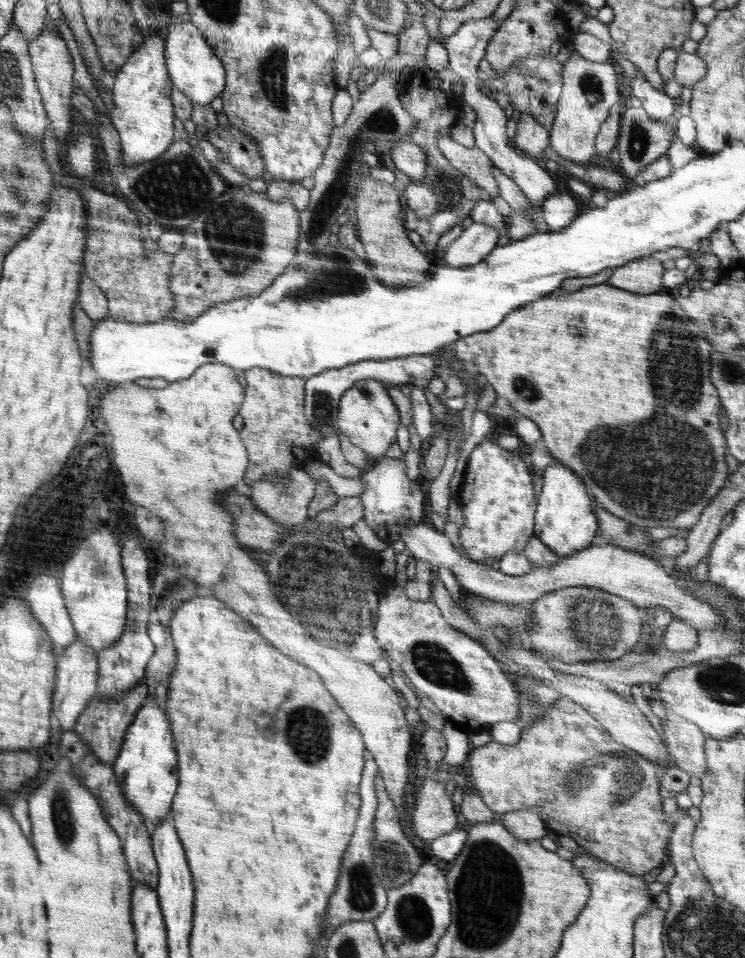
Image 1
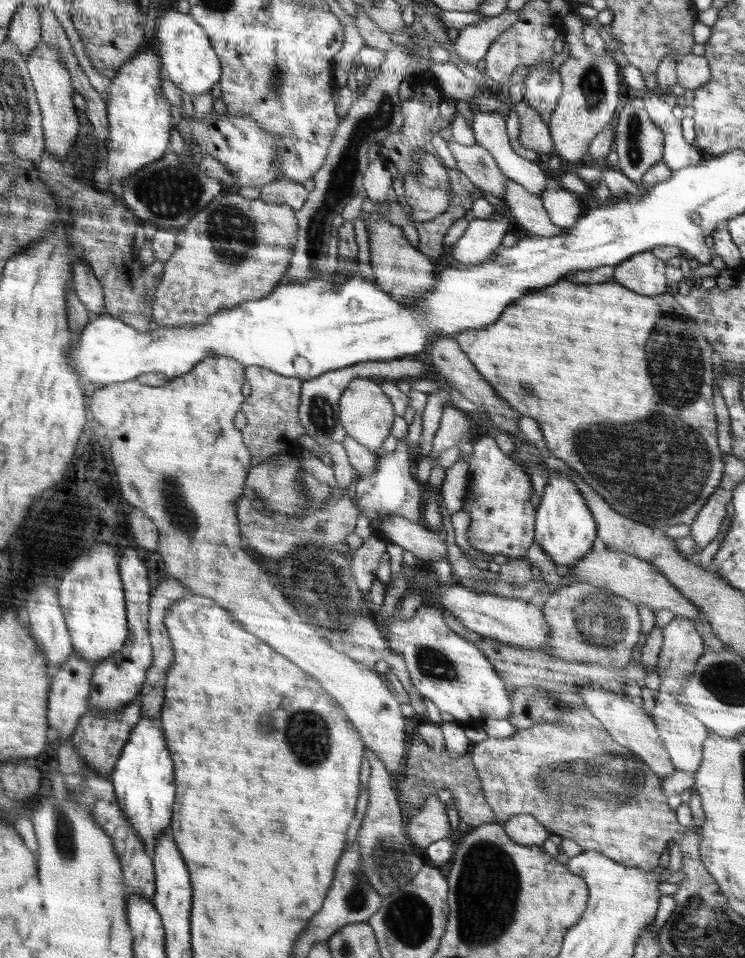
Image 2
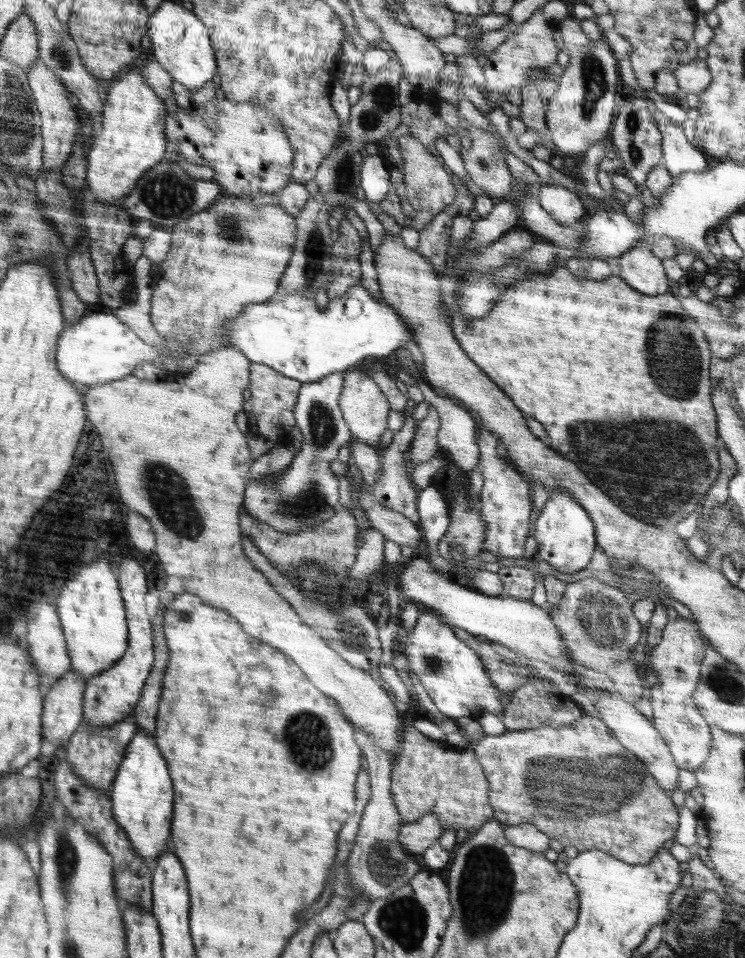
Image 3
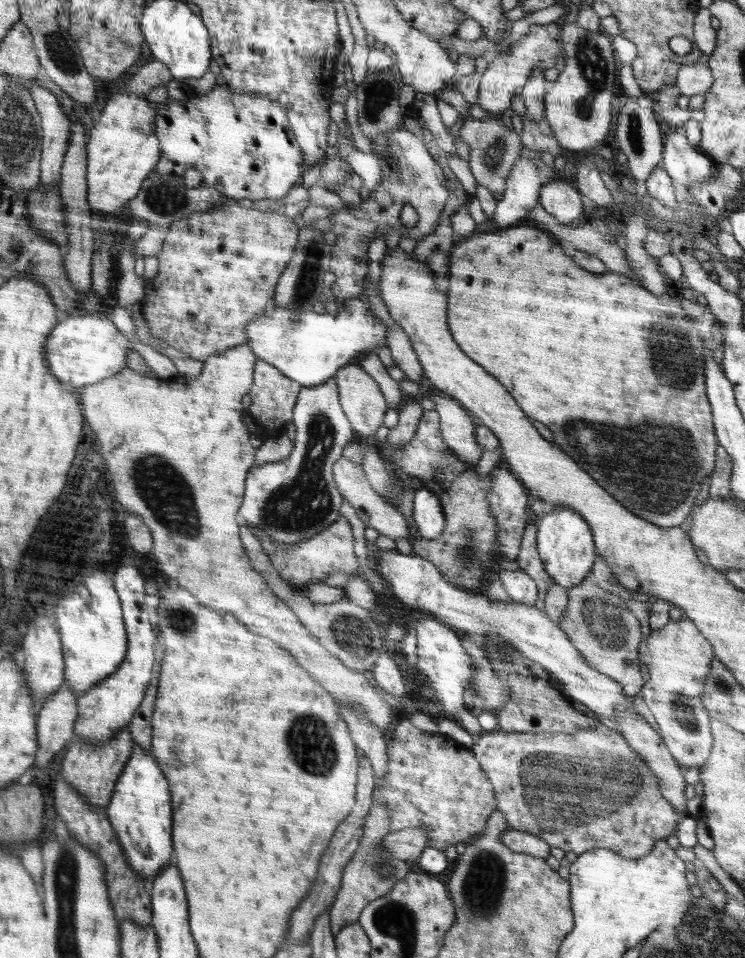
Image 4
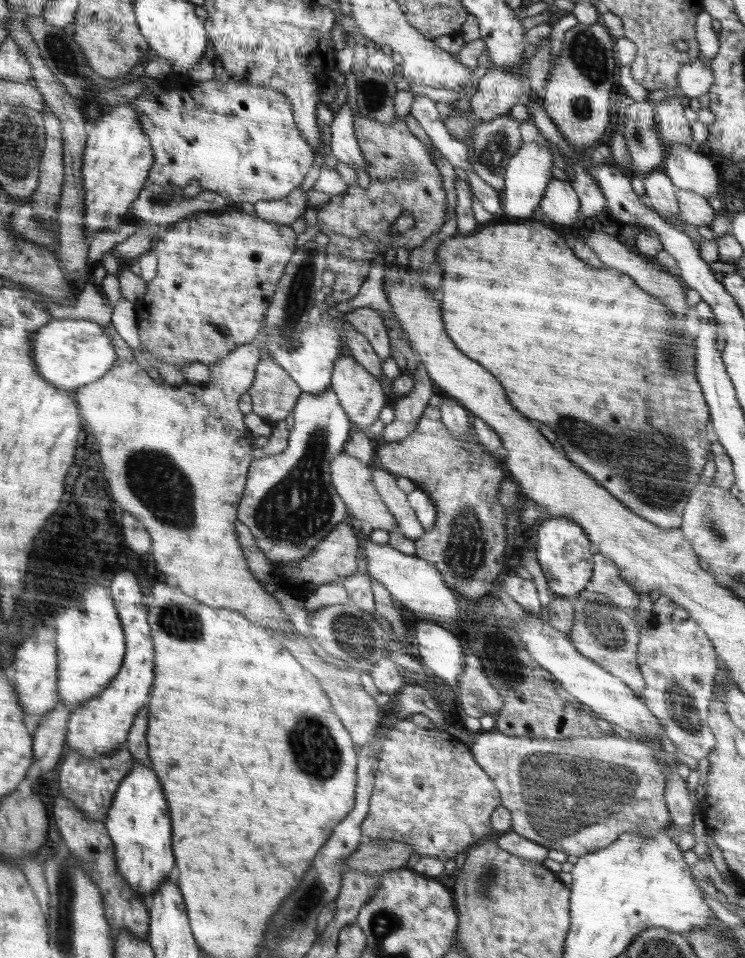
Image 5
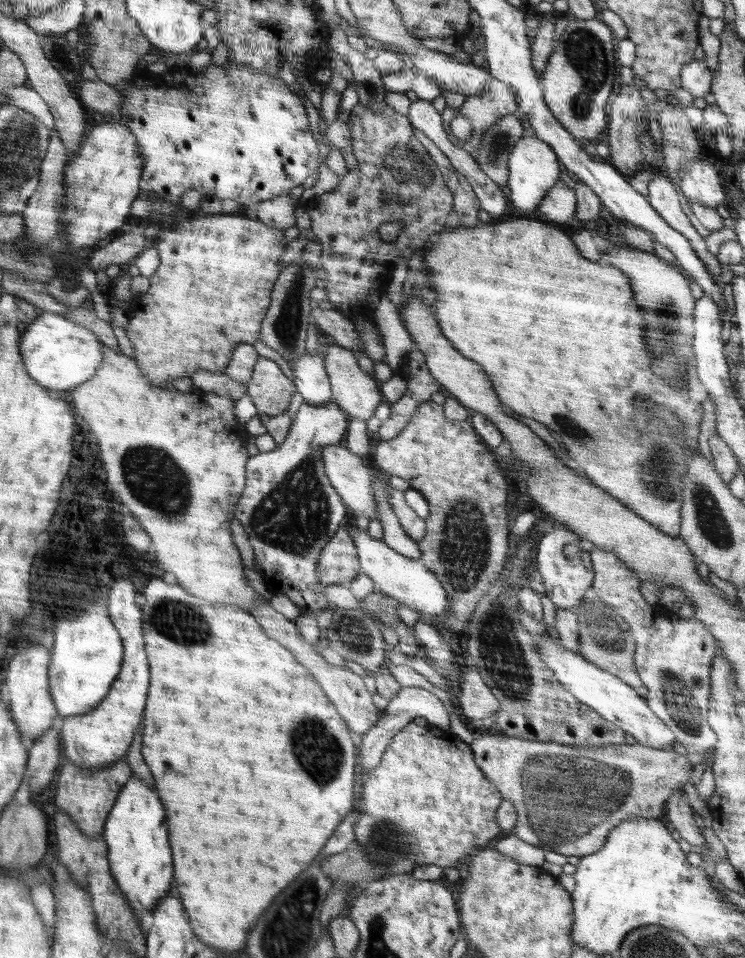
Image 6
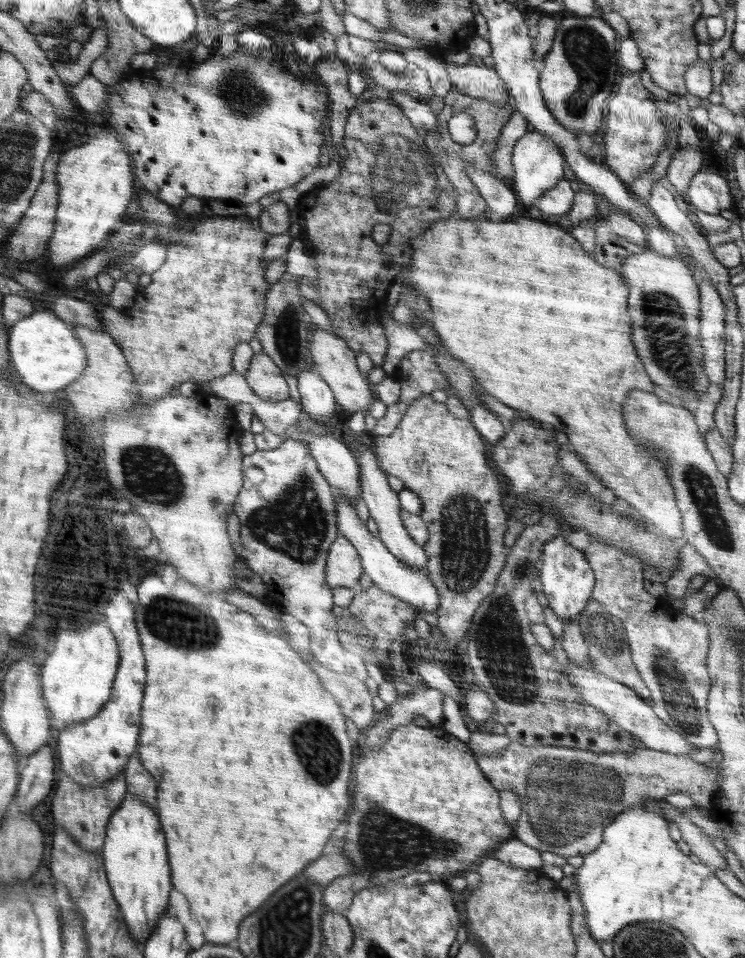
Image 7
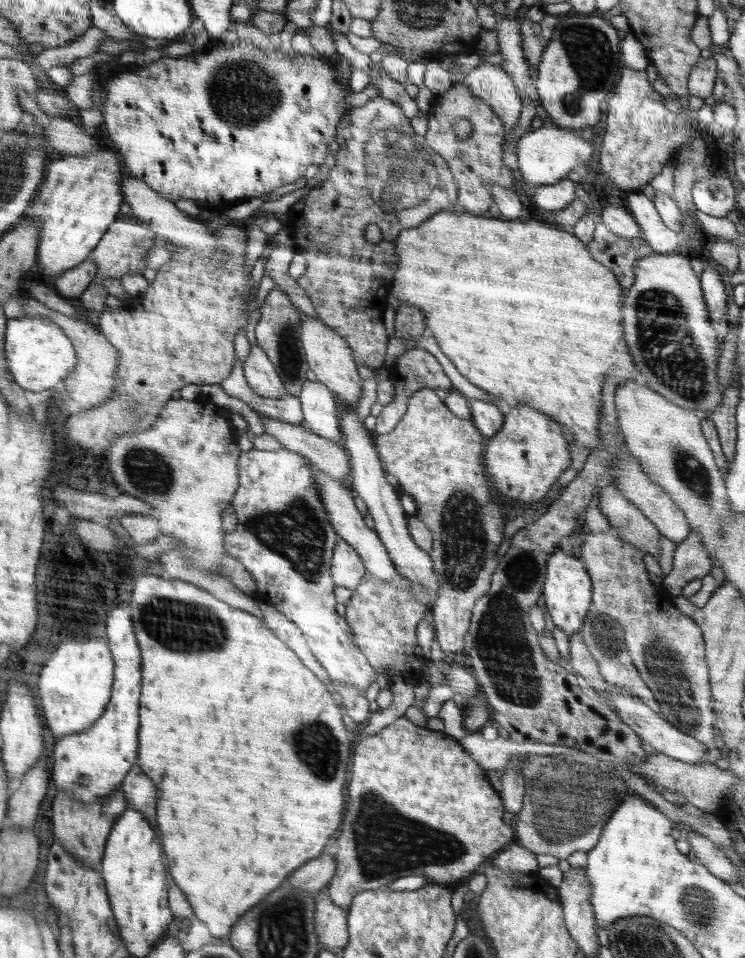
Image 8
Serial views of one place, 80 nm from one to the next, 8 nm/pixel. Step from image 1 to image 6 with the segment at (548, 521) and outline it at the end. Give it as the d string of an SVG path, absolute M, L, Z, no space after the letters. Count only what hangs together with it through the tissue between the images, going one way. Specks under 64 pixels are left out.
M553 521L552 531L545 532L537 543L535 551L538 572L542 576L545 595L552 600L557 608L574 608L590 593L593 583L594 571L589 553L579 546L576 534L569 526L563 526Z

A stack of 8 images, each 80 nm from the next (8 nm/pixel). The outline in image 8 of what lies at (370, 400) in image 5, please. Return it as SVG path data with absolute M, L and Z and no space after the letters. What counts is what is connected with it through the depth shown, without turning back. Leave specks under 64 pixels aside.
M310 315L301 320L299 331L309 370L314 372L316 378L325 384L340 401L356 407L362 394L363 379L358 375L359 366L354 360L349 344L327 324Z

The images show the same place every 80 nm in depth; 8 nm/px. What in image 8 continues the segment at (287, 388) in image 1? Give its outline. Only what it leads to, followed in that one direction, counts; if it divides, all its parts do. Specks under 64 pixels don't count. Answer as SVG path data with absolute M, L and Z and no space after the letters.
M256 344L252 345L243 363L243 374L250 388L264 398L280 398L287 394L274 365Z

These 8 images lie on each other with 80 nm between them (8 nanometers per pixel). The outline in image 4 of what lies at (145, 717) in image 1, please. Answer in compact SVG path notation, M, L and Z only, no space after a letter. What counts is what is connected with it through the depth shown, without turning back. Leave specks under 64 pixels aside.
M134 744L133 754L105 812L108 813L129 867L144 881L157 878L157 874L170 862L172 856L172 806L168 782L150 750L143 750Z

